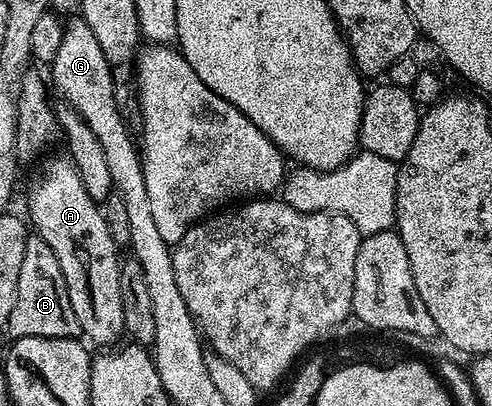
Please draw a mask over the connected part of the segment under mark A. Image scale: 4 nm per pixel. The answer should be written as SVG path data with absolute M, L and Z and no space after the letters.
M60 154L44 166L39 181L27 196L27 212L33 228L35 223L34 231L53 246L53 254L57 254L57 262L61 262L65 290L69 290L69 306L73 306L73 314L77 314L80 333L92 345L118 345L125 336L119 277L121 250L113 242L102 207L91 197L81 174L77 174L66 155Z

